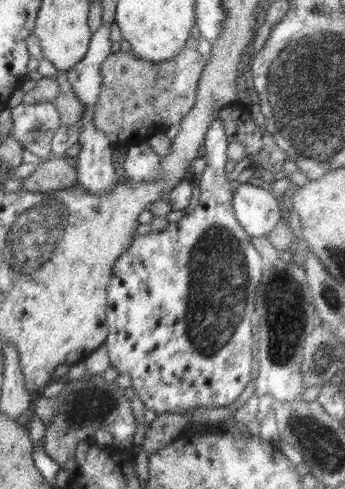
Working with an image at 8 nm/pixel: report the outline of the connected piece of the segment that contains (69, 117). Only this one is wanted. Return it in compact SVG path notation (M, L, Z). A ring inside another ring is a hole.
M59 71L54 78L58 83L58 93L52 102L60 114L61 126L71 128L80 126L84 106L73 92L71 83L68 81L66 71Z

